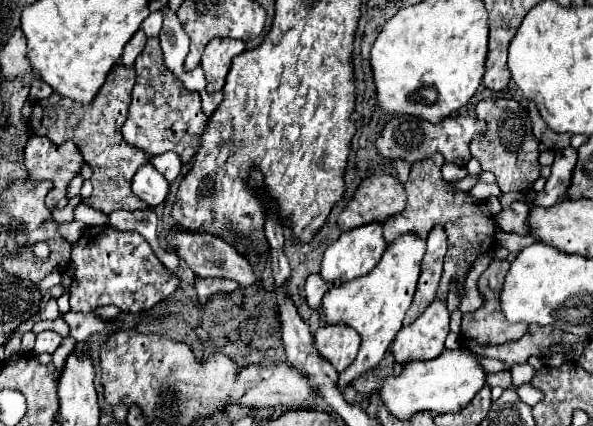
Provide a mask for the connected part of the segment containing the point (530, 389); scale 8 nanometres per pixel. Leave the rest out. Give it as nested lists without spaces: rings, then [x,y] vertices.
[[[530,383],[519,387],[517,389],[517,393],[521,401],[531,407],[540,402],[544,397],[543,393],[539,389],[533,387]]]

